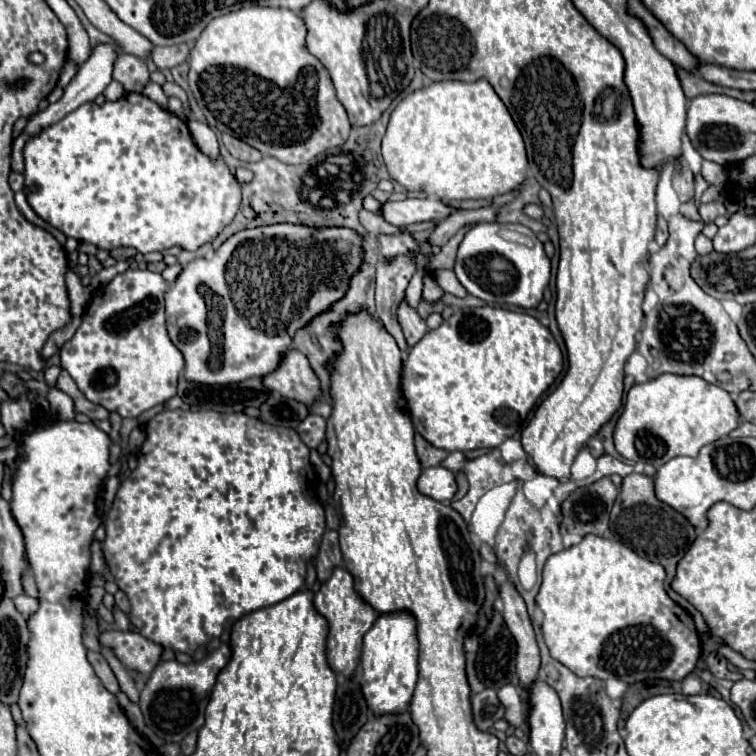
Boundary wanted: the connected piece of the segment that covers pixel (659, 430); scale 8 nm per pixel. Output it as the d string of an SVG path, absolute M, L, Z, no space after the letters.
M662 373L646 383L630 387L614 427L614 445L628 461L642 461L660 467L676 455L696 457L700 447L734 431L738 421L738 409L730 393L722 387L712 385L702 377Z

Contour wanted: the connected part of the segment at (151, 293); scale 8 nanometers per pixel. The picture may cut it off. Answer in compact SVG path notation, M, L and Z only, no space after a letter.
M128 269L94 295L74 337L60 349L62 369L70 373L88 401L100 403L120 417L138 417L176 395L184 357L166 331L166 289L168 283L160 273Z

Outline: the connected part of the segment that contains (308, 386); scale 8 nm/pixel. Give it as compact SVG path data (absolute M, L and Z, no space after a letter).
M288 349L280 359L280 365L262 377L264 387L270 391L278 391L284 397L296 399L304 405L320 399L320 383L310 369L308 359L298 349Z

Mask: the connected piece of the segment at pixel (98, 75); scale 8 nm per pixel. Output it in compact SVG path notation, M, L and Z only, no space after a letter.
M98 43L98 45L92 47L88 61L78 67L76 75L74 75L72 81L66 85L64 95L62 95L56 103L50 103L44 111L36 111L36 113L28 119L24 131L12 141L12 171L18 171L18 173L24 171L24 155L22 155L22 149L24 149L24 145L26 145L26 141L30 141L34 135L38 135L38 133L40 133L42 129L46 129L48 125L54 125L56 121L64 119L68 113L72 113L72 111L78 109L80 105L94 101L96 95L100 95L100 93L106 89L106 85L112 81L112 69L114 69L114 61L116 61L118 53L120 53L120 47L118 47L116 43Z

